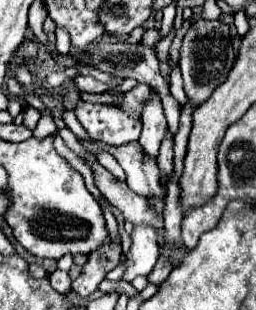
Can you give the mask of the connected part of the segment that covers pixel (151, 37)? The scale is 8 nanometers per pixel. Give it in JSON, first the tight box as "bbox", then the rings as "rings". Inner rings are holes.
{"bbox":[141,28,163,48],"rings":[[[149,28],[149,30],[143,34],[141,42],[143,42],[145,46],[149,46],[149,48],[155,48],[161,38],[163,38],[163,36],[161,36],[161,30],[159,30],[159,28]]]}

